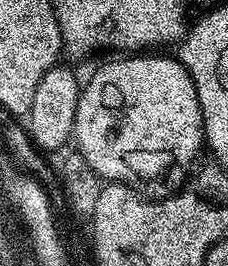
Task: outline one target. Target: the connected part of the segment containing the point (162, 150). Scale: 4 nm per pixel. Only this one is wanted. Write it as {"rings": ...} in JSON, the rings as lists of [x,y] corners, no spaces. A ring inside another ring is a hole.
{"rings":[[[130,53],[111,59],[114,60],[104,64],[87,83],[85,80],[81,88],[73,138],[78,143],[77,154],[88,161],[103,181],[123,183],[153,200],[173,195],[187,182],[192,168],[199,162],[198,154],[204,151],[206,131],[202,127],[202,110],[192,77],[181,59],[169,59],[166,53]]]}

